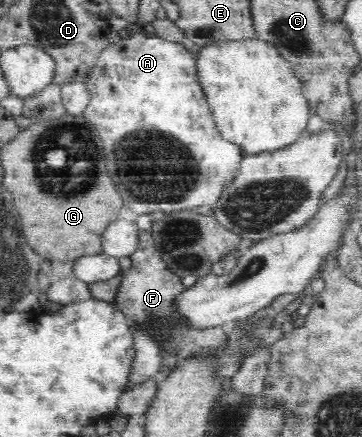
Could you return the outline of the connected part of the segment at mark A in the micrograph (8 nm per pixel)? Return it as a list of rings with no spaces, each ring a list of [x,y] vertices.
[[[133,34],[128,38],[121,38],[116,43],[108,44],[105,50],[101,51],[98,63],[92,69],[88,81],[85,83],[90,94],[89,104],[83,112],[84,117],[97,129],[100,139],[103,140],[103,152],[105,152],[105,162],[107,162],[107,170],[109,176],[113,178],[113,184],[117,188],[117,192],[123,198],[124,206],[130,208],[131,211],[141,214],[151,214],[157,211],[163,211],[166,214],[177,211],[193,211],[204,210],[206,207],[212,207],[217,204],[221,198],[223,191],[228,189],[234,180],[238,178],[241,161],[245,154],[233,142],[227,142],[219,136],[217,128],[215,128],[215,120],[213,120],[212,110],[208,103],[206,93],[201,85],[201,76],[199,74],[199,66],[197,56],[191,53],[182,44],[169,42],[168,40],[157,38],[156,36],[145,36],[145,34]]]

